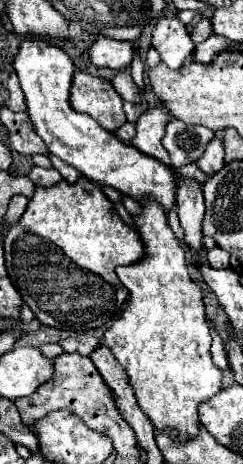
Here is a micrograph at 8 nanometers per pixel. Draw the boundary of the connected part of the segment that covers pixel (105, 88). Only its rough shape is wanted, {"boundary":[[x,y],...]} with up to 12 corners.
{"boundary":[[72,77],[72,109],[116,131],[126,123],[112,83]]}

